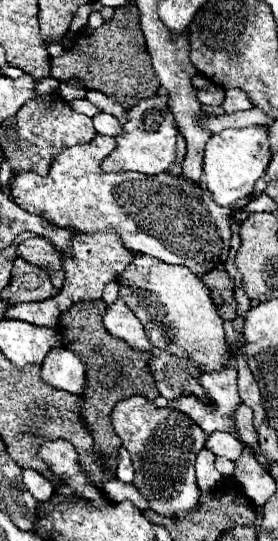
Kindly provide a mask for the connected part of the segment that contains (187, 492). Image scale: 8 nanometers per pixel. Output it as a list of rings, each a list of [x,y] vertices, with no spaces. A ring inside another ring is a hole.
[[[130,396],[120,400],[112,412],[114,432],[122,438],[122,446],[130,452],[134,464],[134,486],[150,502],[158,514],[172,516],[176,512],[190,512],[198,504],[198,484],[194,462],[204,448],[208,434],[200,432],[188,416],[174,408],[158,408],[146,396]]]

